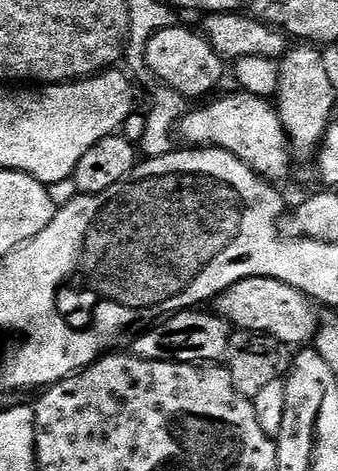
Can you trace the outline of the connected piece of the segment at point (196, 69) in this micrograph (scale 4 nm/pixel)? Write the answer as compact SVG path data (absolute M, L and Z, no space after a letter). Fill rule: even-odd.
M183 24L167 27L151 36L146 46L145 65L148 73L158 78L158 83L177 90L188 99L197 98L203 94L212 95L221 77L226 77L227 62L220 58L215 48L205 37L204 33L188 30Z

